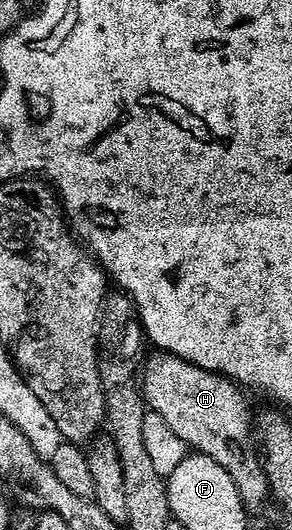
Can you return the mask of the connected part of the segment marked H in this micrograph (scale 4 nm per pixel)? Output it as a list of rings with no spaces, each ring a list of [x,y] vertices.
[[[153,351],[145,361],[145,369],[143,361],[139,388],[148,412],[158,413],[186,447],[215,459],[231,475],[246,510],[264,507],[265,500],[270,500],[271,490],[258,450],[257,453],[253,450],[255,425],[249,422],[246,394],[230,378],[195,367],[170,353]]]

